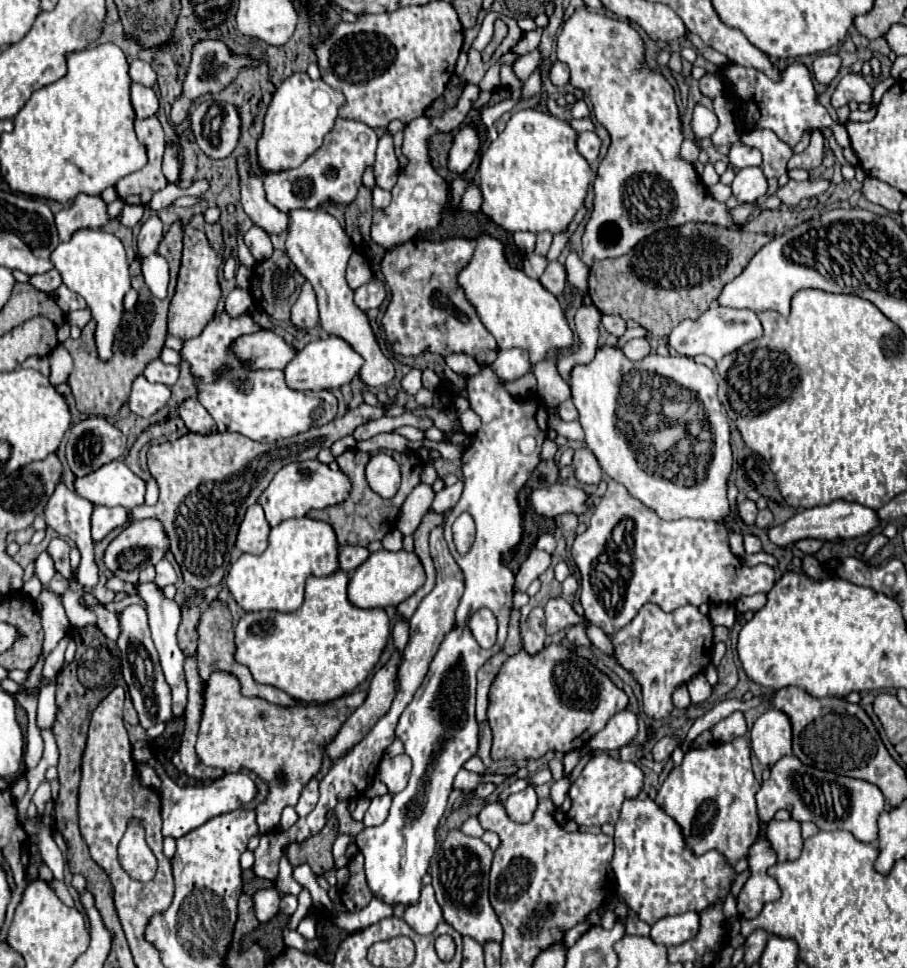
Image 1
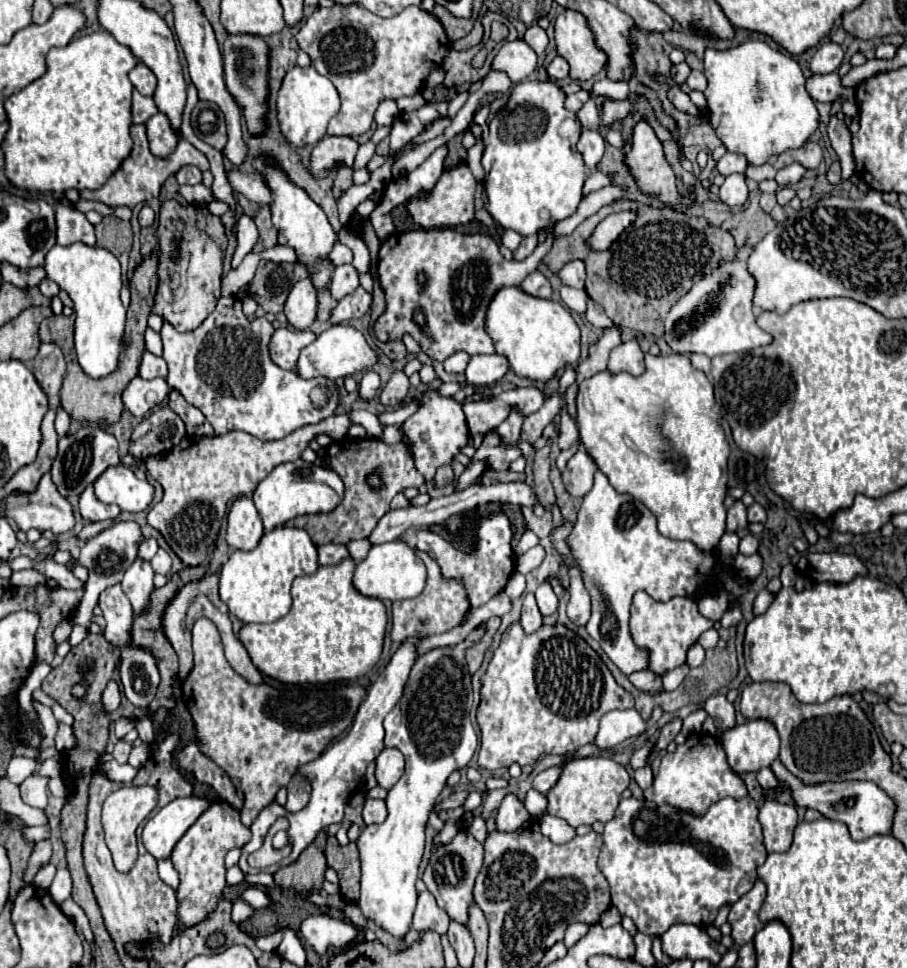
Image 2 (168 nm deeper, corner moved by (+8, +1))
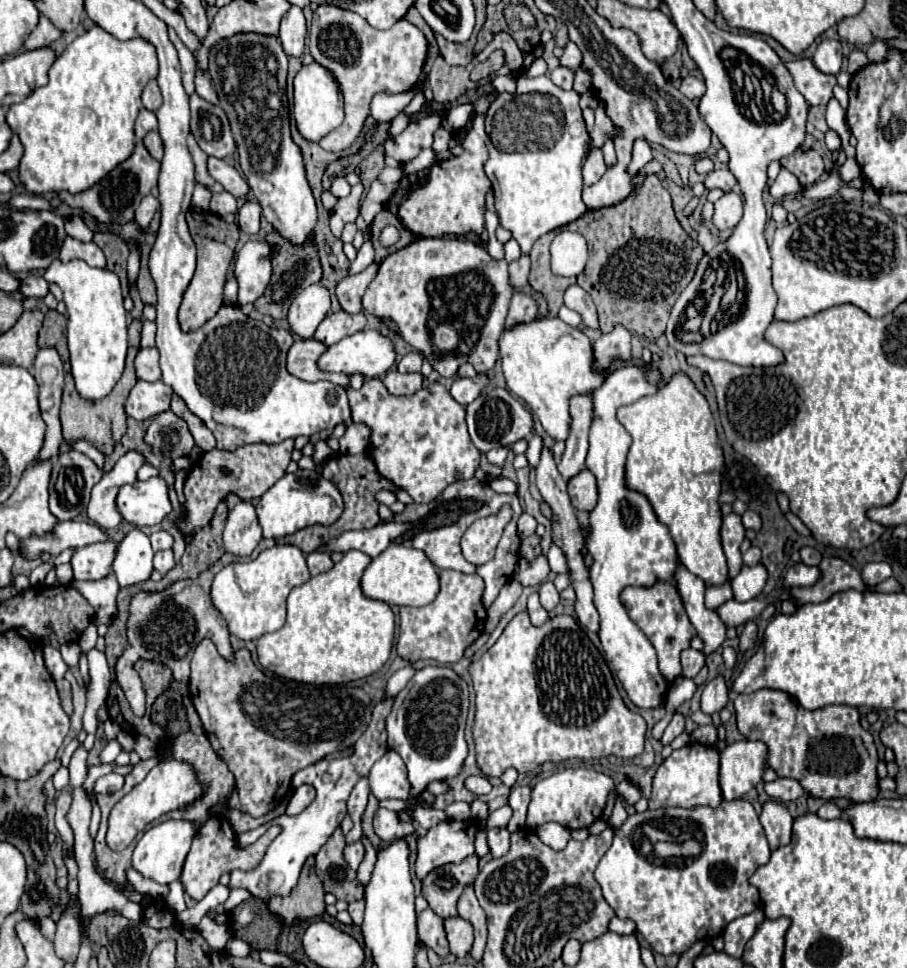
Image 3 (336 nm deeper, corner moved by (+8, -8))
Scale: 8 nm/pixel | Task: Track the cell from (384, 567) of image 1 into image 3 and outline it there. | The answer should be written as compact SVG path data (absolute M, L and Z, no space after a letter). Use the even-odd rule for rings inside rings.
M391 543L379 557L369 563L363 573L361 587L367 597L385 601L389 605L423 607L429 605L439 593L439 573L423 551L401 543Z

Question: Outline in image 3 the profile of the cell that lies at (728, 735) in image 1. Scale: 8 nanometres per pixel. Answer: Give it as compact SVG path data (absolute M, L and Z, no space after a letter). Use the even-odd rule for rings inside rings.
M717 675L715 679L711 679L711 681L705 685L705 689L703 689L701 711L703 711L703 713L709 713L709 715L721 711L721 709L725 707L725 703L727 703L727 693L729 693L729 689L727 689L725 677Z

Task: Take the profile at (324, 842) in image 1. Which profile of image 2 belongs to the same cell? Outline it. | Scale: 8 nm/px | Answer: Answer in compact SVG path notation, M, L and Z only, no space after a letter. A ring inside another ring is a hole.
M317 834L317 838L301 852L301 856L293 864L283 866L275 872L275 882L283 888L293 888L295 892L319 890L327 870L325 842L327 834Z

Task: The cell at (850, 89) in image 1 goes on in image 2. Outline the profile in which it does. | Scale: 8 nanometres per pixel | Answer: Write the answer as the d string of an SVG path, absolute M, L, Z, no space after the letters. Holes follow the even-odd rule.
M837 72L823 74L823 76L813 74L807 80L807 92L817 102L829 102L829 104L833 104L837 98L843 98L847 102L857 102L855 88L845 88L841 84L841 78L839 78Z

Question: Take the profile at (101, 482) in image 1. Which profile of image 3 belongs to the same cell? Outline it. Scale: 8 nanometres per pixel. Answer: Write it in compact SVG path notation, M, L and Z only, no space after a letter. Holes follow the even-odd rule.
M161 477L125 485L117 495L117 507L123 519L133 523L135 527L157 525L171 513L169 487Z

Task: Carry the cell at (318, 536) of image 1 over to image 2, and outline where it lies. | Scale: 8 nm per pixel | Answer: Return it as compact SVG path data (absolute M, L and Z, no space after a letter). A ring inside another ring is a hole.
M277 526L271 532L265 532L259 546L251 552L235 550L231 558L221 566L219 572L219 596L229 606L229 612L235 614L241 622L273 622L285 616L291 608L291 582L297 576L315 574L319 568L317 562L317 546L313 544L311 536L303 528L289 528Z

